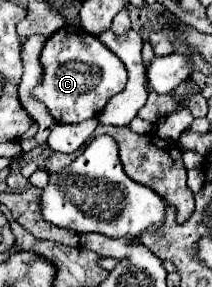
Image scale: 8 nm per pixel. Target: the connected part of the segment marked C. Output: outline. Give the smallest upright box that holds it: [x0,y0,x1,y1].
[33,25,127,123]

